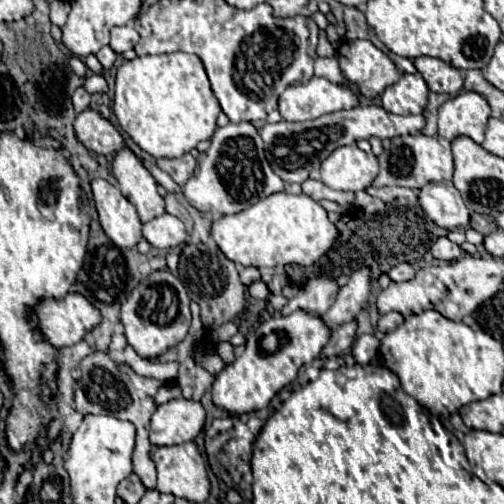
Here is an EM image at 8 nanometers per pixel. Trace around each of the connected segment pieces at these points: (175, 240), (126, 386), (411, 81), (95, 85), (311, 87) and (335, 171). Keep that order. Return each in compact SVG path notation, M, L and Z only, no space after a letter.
M167 212L145 222L143 236L155 248L173 248L173 246L179 246L187 240L187 232L185 232L183 222Z
M93 352L91 356L81 360L81 386L75 390L75 408L87 416L87 414L109 414L121 420L129 420L137 428L137 440L133 450L133 472L141 478L143 486L153 490L155 488L155 464L149 456L151 442L149 442L149 418L155 412L155 392L159 390L159 382L153 378L143 378L133 372L127 364L115 364L109 354L105 352Z
M403 74L383 96L383 108L391 114L421 114L427 106L429 88L421 74Z
M93 74L89 78L85 78L85 84L83 88L89 92L89 94L97 94L97 92L107 92L107 82L101 74Z
M313 76L307 84L289 86L279 98L279 112L289 122L313 120L335 110L357 106L357 94L347 84L331 84Z
M341 146L321 162L321 182L333 190L365 190L379 172L377 158L361 148Z

